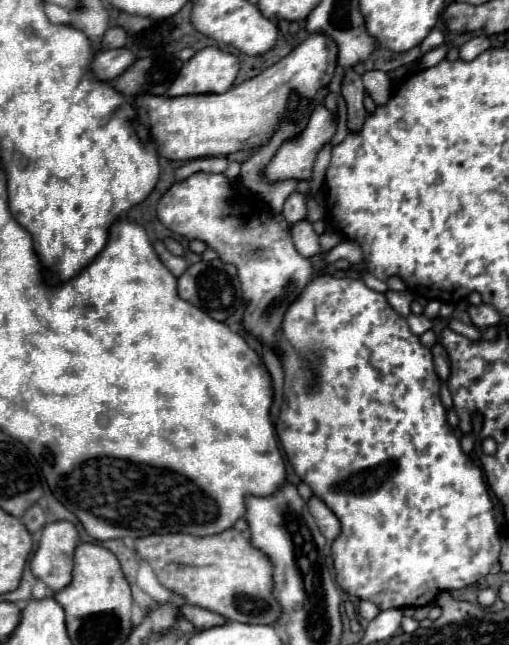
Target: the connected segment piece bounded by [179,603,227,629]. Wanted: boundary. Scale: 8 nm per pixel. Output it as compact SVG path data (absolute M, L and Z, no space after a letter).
M183 603L179 607L181 615L185 615L187 619L191 619L199 629L207 629L207 627L217 627L217 625L225 625L227 619L217 615L217 613L211 613L207 609L201 609L201 607L195 607L195 605L187 605Z

